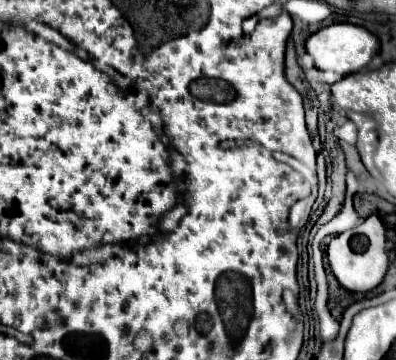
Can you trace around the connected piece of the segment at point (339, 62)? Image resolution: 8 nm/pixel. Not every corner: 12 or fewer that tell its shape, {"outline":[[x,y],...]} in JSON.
{"outline":[[334,23],[306,41],[318,69],[350,75],[380,51],[362,25]]}

